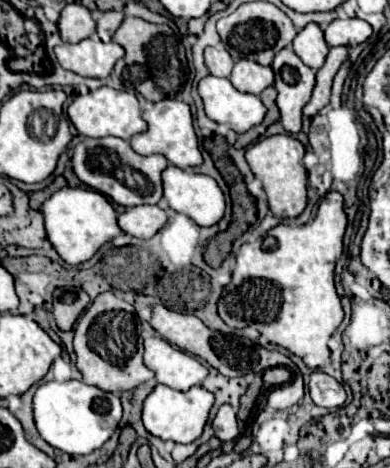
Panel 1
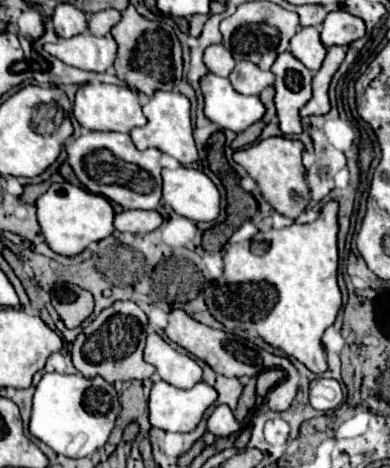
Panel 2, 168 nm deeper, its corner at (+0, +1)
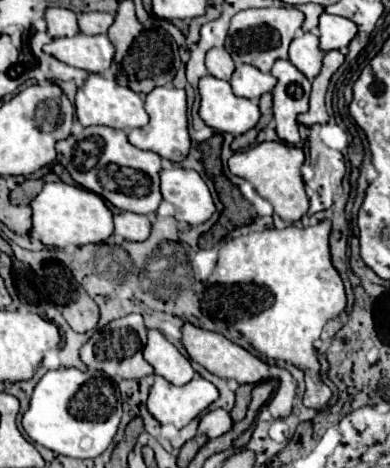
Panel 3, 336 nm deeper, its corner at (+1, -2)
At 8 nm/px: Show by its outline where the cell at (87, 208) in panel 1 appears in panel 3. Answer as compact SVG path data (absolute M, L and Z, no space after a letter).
M64 182L44 184L42 192L30 202L32 208L32 236L36 236L44 246L64 248L64 246L84 246L90 242L104 242L112 236L112 212L106 202L80 186L70 186Z

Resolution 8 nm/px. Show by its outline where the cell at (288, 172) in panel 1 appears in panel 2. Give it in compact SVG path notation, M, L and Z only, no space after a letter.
M269 137L257 141L245 149L233 153L233 161L239 163L259 185L265 201L281 215L297 219L309 203L309 187L305 183L305 167L302 163L303 143L287 137Z

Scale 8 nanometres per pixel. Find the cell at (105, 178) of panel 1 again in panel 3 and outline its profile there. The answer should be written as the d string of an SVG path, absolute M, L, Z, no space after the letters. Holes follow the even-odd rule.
M88 126L72 132L66 140L56 144L56 150L62 154L62 166L70 176L86 190L102 196L120 210L150 214L156 212L160 196L160 156L156 152L140 150L126 140L124 130L114 130L108 126ZM90 158L94 166L90 168Z

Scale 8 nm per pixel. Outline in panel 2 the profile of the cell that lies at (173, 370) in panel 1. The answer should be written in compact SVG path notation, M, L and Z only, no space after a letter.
M157 333L147 335L145 345L145 361L151 363L159 377L179 389L191 389L195 383L201 381L201 367L185 353L175 351L163 337Z

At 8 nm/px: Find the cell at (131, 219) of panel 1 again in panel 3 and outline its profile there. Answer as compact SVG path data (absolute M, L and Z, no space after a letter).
M120 212L118 216L114 216L114 234L130 242L142 242L150 234L150 220L142 214Z

